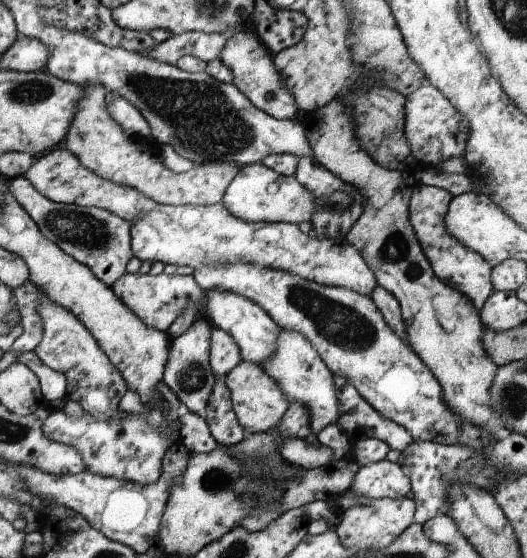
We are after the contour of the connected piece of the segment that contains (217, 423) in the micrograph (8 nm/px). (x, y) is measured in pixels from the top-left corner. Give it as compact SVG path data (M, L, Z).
M218 378L213 385L204 419L220 446L235 446L246 436L246 430L234 413L230 388L223 378Z

